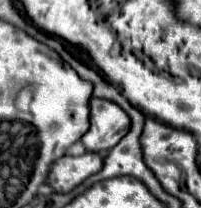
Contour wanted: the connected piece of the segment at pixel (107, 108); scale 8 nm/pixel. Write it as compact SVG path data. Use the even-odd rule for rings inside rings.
M91 99L91 127L83 135L83 143L89 151L105 153L113 149L129 131L131 119L127 113L113 101Z

